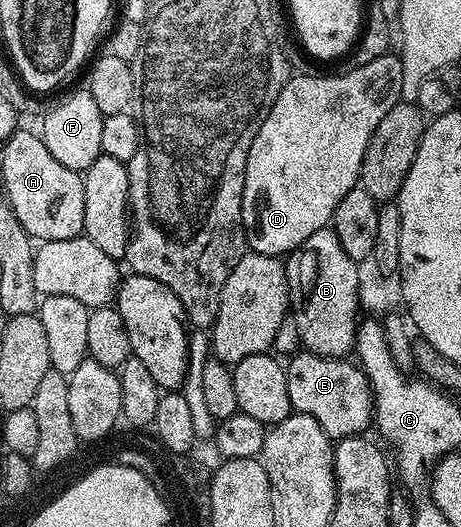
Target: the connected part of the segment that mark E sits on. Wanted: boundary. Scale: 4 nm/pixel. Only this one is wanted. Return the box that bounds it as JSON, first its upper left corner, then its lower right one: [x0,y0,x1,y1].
[285,352,374,440]

